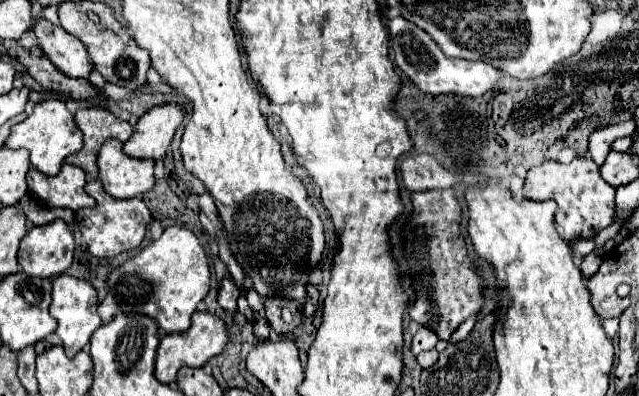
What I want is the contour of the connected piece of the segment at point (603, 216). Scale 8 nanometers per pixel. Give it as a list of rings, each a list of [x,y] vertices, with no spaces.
[[[588,156],[574,158],[570,164],[560,164],[560,162],[544,162],[542,166],[536,166],[528,172],[526,182],[524,182],[524,196],[530,200],[554,200],[558,204],[556,210],[556,230],[564,236],[566,242],[570,240],[580,240],[580,238],[594,238],[600,230],[608,228],[610,224],[616,222],[616,202],[614,202],[616,188],[610,186],[608,182],[602,180],[596,162],[590,160]]]

